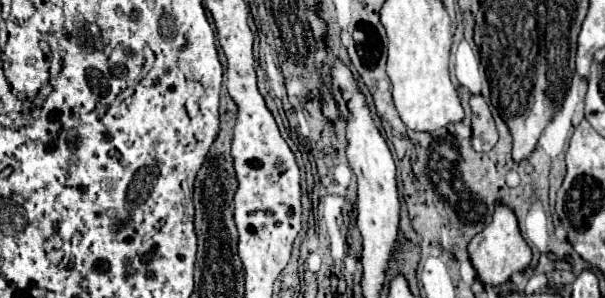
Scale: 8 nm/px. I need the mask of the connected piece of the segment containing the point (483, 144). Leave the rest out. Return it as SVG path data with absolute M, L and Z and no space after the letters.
M472 97L470 107L472 107L472 147L476 151L490 151L498 141L498 131L492 113L482 97Z

